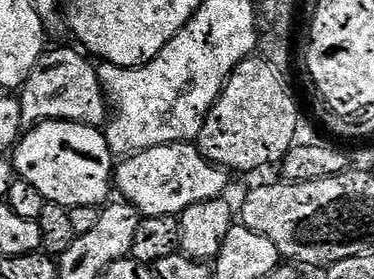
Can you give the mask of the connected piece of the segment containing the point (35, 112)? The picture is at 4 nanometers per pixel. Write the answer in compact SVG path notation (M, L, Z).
M49 48L33 67L32 74L18 93L20 119L25 126L40 125L43 121L73 121L79 125L100 127L109 120L110 101L97 66L92 66L93 62L80 53L72 49Z

